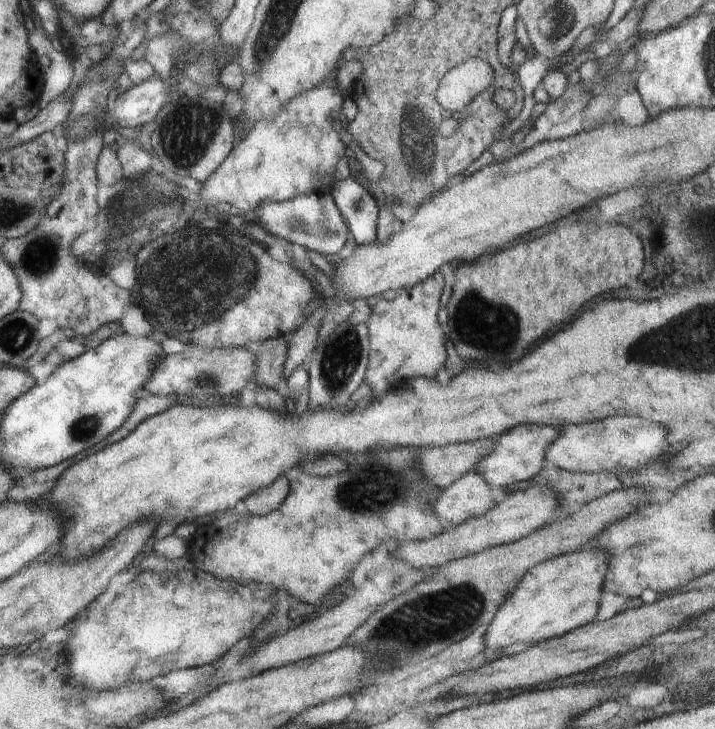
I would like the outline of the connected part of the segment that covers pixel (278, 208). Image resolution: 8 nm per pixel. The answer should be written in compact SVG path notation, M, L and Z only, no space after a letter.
M330 192L299 194L284 202L267 200L259 206L252 217L260 217L268 231L281 238L282 242L300 244L308 251L316 251L325 256L338 253L348 240L349 228Z

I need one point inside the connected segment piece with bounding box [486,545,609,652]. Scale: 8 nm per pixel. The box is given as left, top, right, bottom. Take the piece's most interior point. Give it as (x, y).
(560, 595)

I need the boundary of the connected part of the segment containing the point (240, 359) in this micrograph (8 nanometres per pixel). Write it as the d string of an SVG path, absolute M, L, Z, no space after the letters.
M246 347L235 348L236 360L232 356L222 356L220 352L206 354L202 358L188 358L180 364L180 368L158 367L153 372L153 377L145 384L144 393L150 395L178 395L196 396L198 399L207 399L210 396L230 398L238 396L244 387L255 378L256 355Z

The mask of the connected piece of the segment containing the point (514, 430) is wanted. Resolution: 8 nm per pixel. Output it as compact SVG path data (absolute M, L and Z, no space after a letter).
M516 425L495 440L495 449L476 468L494 489L502 489L514 482L533 479L543 469L549 446L561 435L560 427L550 425Z

